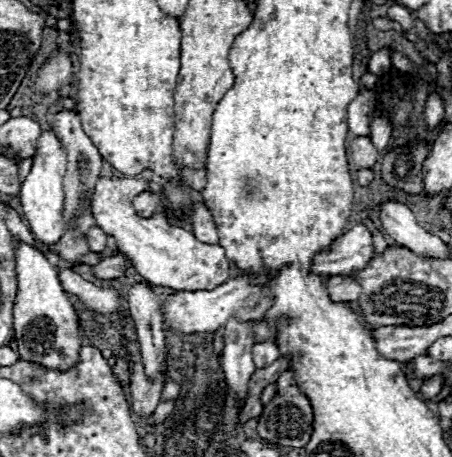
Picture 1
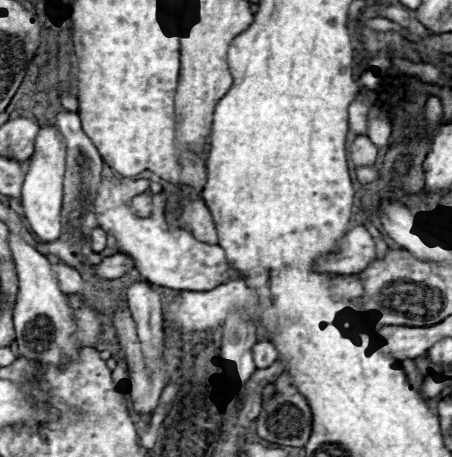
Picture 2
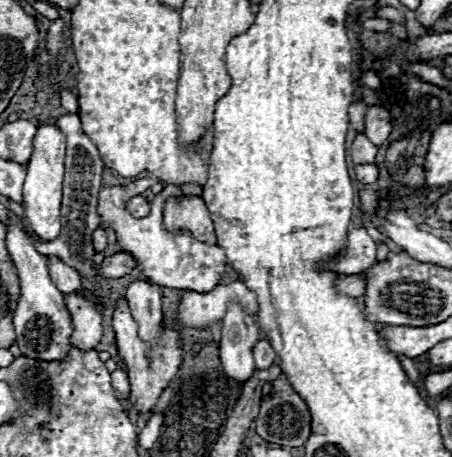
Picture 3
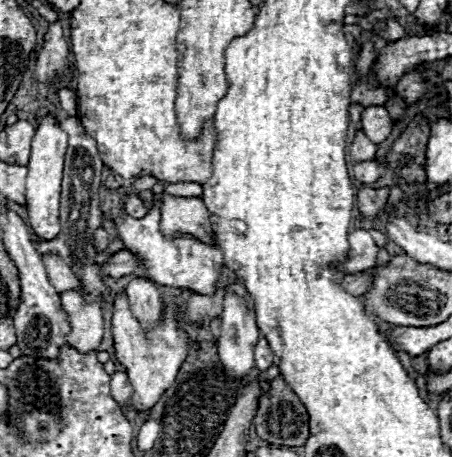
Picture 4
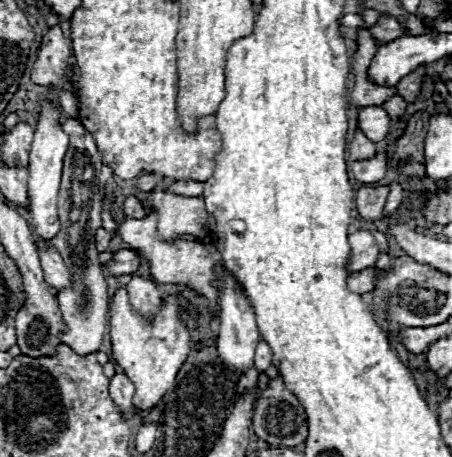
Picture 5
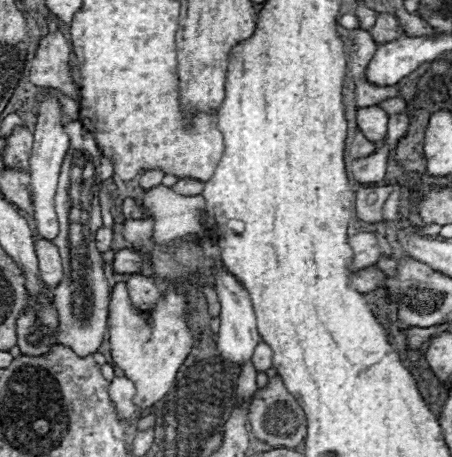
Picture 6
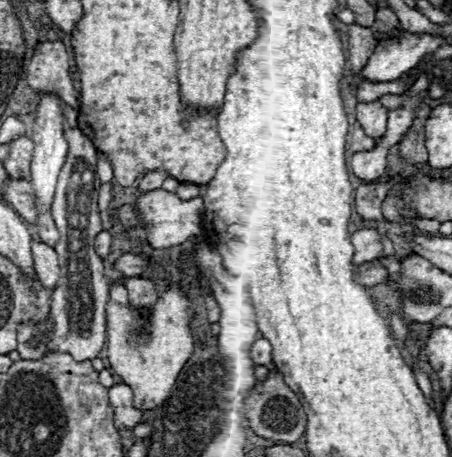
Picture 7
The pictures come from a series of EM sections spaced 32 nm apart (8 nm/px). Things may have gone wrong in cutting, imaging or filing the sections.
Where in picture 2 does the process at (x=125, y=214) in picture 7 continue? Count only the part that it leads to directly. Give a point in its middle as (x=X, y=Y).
(x=143, y=205)

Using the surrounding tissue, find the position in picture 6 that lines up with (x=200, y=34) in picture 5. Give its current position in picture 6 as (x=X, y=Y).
(x=200, y=34)

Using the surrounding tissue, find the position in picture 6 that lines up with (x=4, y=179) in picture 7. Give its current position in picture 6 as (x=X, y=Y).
(x=5, y=174)

